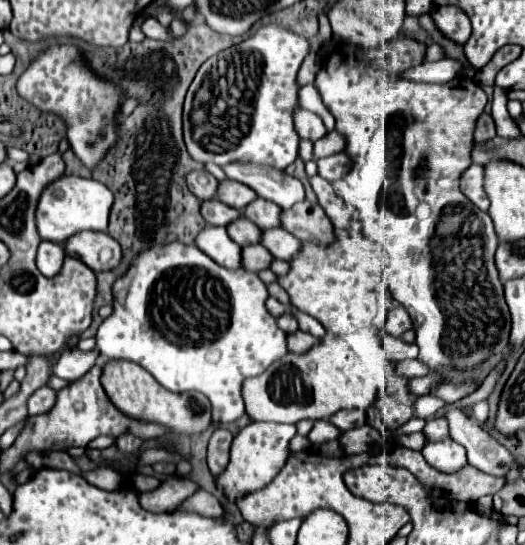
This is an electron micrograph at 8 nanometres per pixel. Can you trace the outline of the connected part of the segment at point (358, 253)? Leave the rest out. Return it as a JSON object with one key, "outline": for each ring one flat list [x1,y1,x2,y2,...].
{"outline":[[320,175,310,177,318,203,334,225,334,243,318,245,302,241,300,251,288,261,290,271,278,277,280,287,288,293,290,303,318,319,328,335,348,335,372,323,378,313,376,287,380,283,381,265,387,263,387,246,362,235,362,221,352,205,346,205]]}

